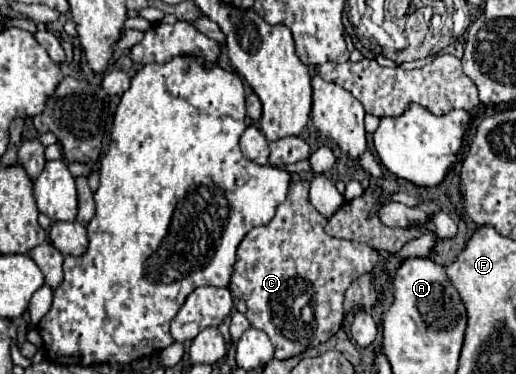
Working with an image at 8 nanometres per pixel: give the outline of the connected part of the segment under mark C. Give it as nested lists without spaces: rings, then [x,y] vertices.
[[[292,180],[286,202],[278,206],[276,216],[266,226],[258,226],[244,236],[238,250],[236,270],[232,274],[230,290],[234,296],[242,298],[248,304],[246,318],[254,328],[260,328],[268,334],[274,344],[276,358],[292,358],[304,350],[326,342],[342,326],[342,302],[348,286],[362,274],[376,270],[382,262],[382,256],[366,244],[338,240],[324,232],[326,218],[310,204],[308,200],[310,184],[306,180]]]

